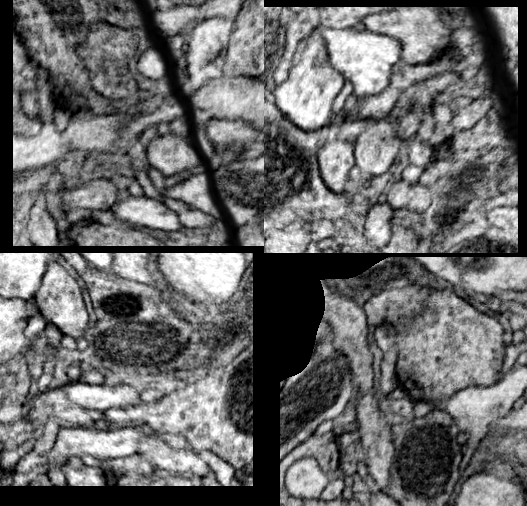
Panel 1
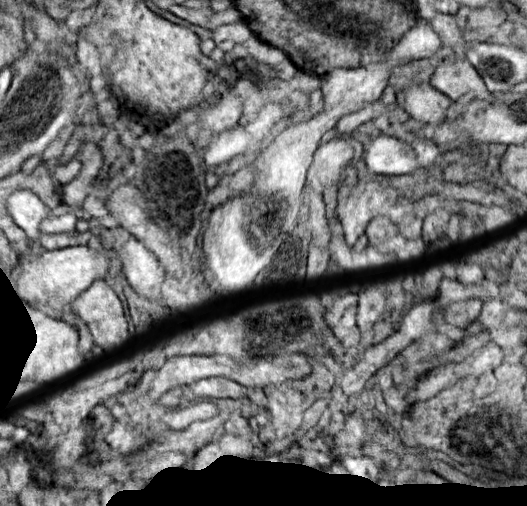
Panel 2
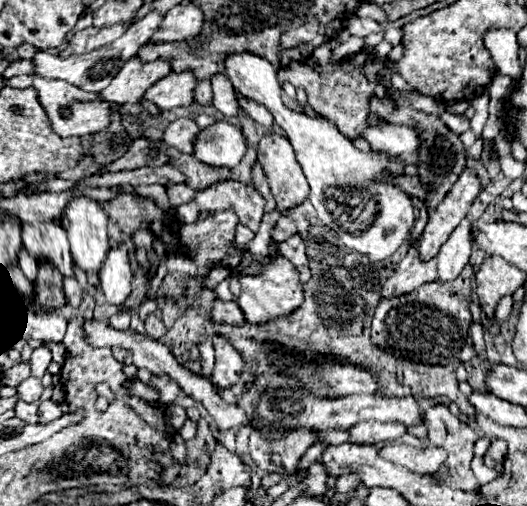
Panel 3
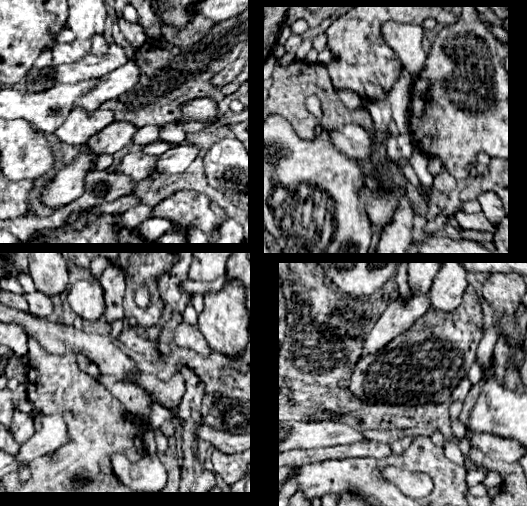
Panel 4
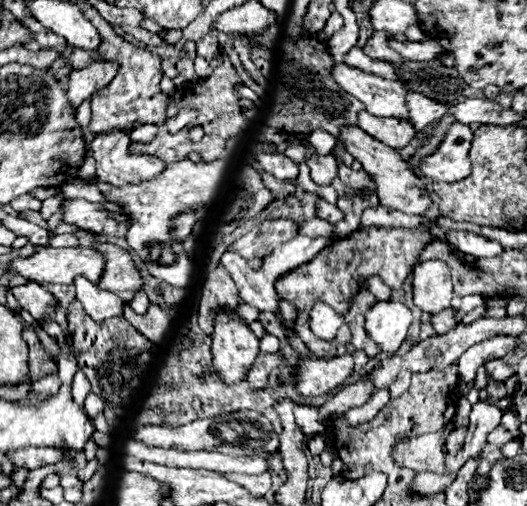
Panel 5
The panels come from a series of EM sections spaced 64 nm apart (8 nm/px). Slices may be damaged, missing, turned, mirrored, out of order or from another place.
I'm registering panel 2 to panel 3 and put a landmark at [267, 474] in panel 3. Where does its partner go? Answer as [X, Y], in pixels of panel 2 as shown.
[318, 430]

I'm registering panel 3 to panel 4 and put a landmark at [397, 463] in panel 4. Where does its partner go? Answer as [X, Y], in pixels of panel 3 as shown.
[412, 439]

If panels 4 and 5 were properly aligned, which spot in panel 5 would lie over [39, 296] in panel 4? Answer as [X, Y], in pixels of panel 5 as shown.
[448, 308]

